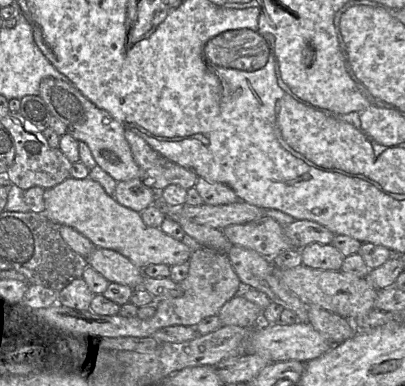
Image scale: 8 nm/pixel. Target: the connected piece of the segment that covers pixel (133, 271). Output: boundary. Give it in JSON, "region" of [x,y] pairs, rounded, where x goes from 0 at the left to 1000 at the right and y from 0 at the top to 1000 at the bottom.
{"region":[[[237,640],[212,674],[217,689],[252,712],[269,733],[291,733],[333,749],[346,746],[358,723],[351,697],[274,645]]]}

